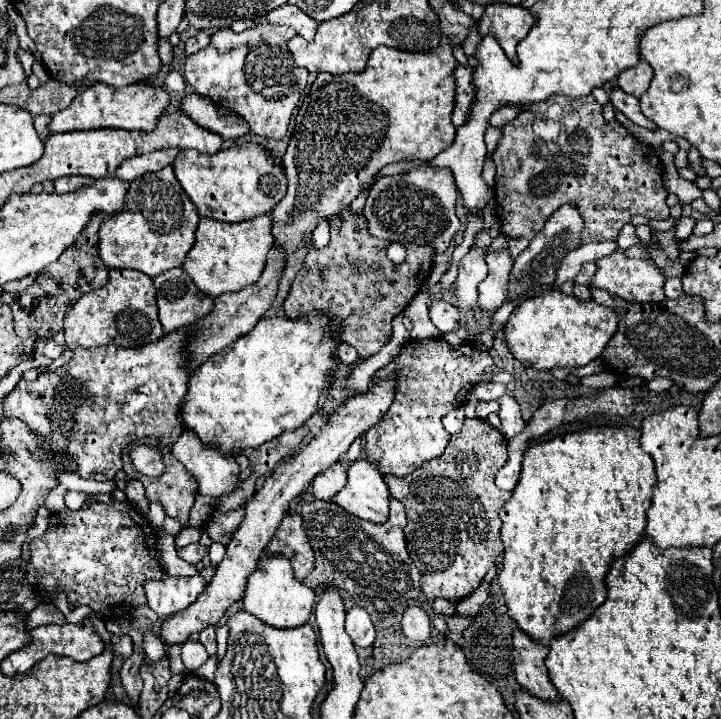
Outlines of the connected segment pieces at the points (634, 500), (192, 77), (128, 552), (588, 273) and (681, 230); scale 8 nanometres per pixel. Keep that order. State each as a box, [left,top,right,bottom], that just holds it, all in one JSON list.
[[499,426,655,642],[185,24,309,140],[27,500,161,614],[575,262,595,286],[675,216,695,240]]

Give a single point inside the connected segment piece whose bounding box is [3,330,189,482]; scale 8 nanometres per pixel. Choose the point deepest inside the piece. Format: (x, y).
(106, 398)

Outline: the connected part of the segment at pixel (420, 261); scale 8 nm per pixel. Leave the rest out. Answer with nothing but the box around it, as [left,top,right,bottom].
[283,208,435,358]

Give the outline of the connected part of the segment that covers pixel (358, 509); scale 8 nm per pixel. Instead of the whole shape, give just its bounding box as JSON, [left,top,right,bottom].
[331,460,389,524]

